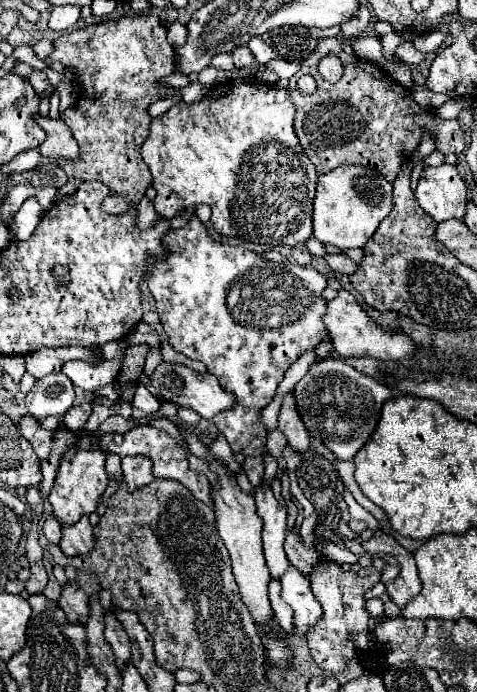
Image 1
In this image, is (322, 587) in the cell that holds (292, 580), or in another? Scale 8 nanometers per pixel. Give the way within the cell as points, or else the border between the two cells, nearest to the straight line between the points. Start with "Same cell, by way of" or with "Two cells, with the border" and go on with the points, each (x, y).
Two cells, with the border (306, 637), (309, 629), (321, 619), (323, 614), (321, 604), (317, 601), (311, 589), (308, 576)

